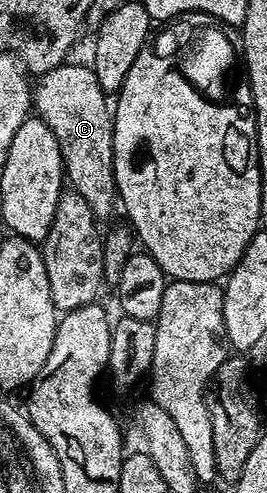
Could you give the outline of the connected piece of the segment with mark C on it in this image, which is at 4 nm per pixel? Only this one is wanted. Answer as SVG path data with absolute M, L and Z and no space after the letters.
M65 62L36 79L32 89L32 107L36 117L46 122L57 138L70 187L85 198L96 219L105 222L119 204L113 174L114 115L94 69L90 65L71 63Z

